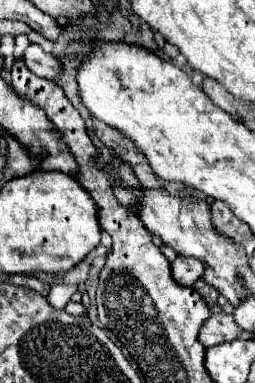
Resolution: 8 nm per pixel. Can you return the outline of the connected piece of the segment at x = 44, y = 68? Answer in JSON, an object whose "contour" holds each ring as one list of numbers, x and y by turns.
{"contour":[[29,43,29,47,23,53,23,61,29,67,31,73,43,79,55,79,59,75,59,61,45,53,37,43]]}

